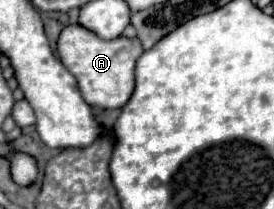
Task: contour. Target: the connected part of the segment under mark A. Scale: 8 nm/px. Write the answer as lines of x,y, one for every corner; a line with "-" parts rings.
67,25
59,35
57,53
69,73
77,77
79,91
89,105
101,109
121,109
133,95
135,61
143,53
141,41
137,41
137,37
117,37
113,41
105,41
81,25

